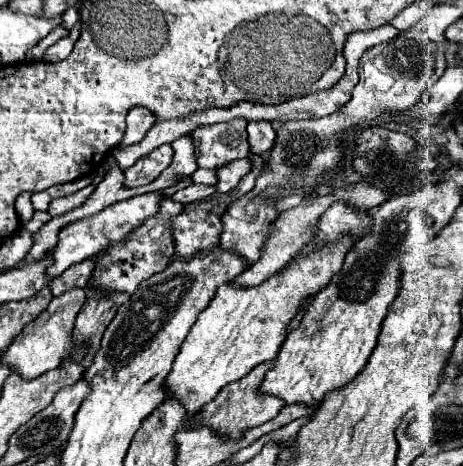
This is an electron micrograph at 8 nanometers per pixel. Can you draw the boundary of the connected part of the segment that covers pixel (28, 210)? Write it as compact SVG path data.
M22 193L16 201L16 211L22 219L22 223L28 223L34 215L34 207L32 207L32 201L30 201L30 193Z

